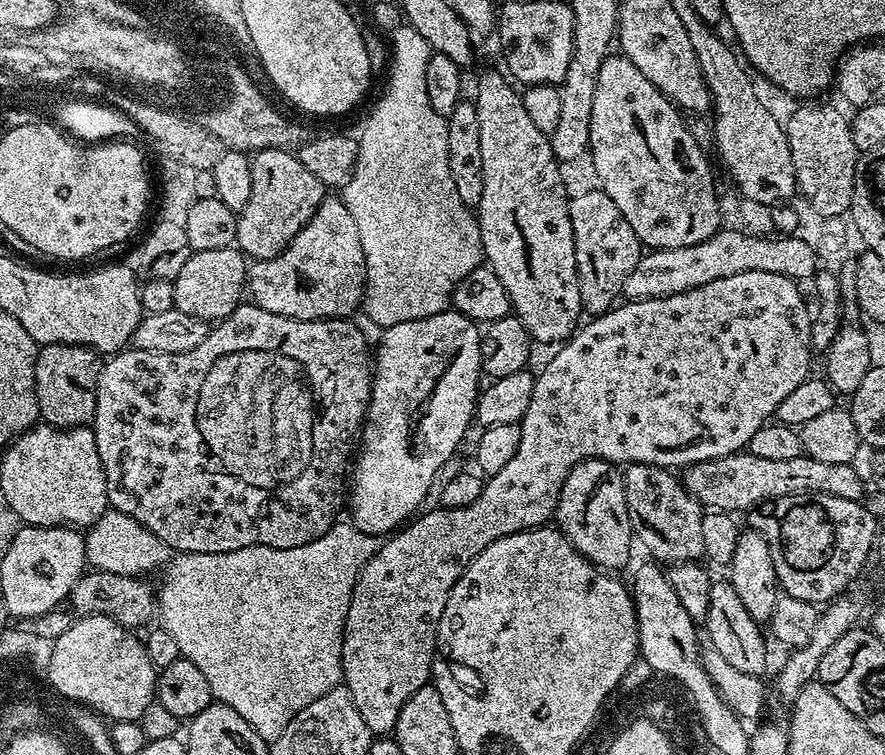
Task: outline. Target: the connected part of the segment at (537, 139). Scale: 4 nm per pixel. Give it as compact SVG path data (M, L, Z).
M503 71L500 72L482 73L480 81L476 84L476 96L474 95L474 103L478 110L478 130L482 138L482 198L478 209L482 256L487 267L492 268L494 274L498 274L502 286L506 286L506 294L512 303L512 312L524 323L533 341L540 343L541 340L544 344L556 346L567 340L576 331L581 323L580 316L582 317L580 291L578 290L578 270L576 269L576 255L574 254L574 230L570 226L570 210L568 209L570 191L568 192L567 186L564 185L564 176L560 173L562 164L561 161L556 159L554 150L551 149L549 133L538 130L538 126L534 126L533 120L526 114L523 95L513 87L509 77Z

